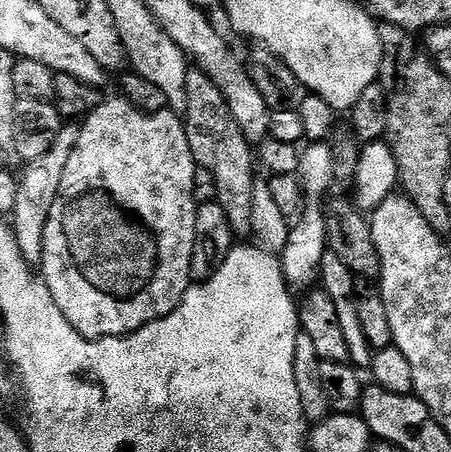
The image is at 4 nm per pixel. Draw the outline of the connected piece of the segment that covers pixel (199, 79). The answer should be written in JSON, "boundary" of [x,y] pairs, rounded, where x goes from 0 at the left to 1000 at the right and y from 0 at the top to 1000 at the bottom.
{"boundary":[[[421,155],[415,164],[415,235],[408,248],[408,272],[417,296],[417,323],[430,343],[432,365],[452,372],[475,396],[479,447],[506,473],[510,504],[521,524],[552,524],[559,500],[559,420],[568,405],[568,336],[554,312],[541,305],[523,261],[497,226],[497,208],[446,155]]]}

